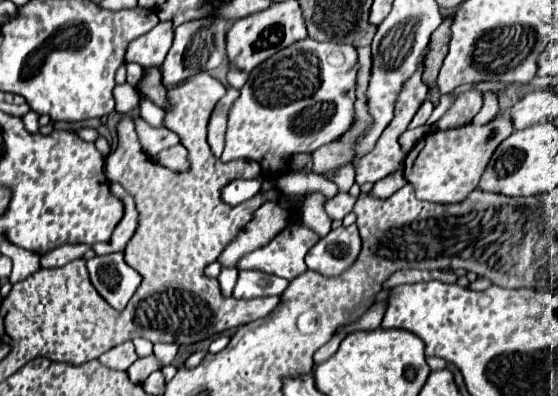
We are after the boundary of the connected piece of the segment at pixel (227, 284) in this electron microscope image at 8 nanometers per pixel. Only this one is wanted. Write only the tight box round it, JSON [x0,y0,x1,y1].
[217,269,237,297]

